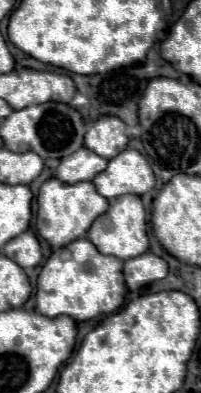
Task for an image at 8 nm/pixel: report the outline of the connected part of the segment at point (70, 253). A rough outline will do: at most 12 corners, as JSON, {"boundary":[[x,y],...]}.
{"boundary":[[76,239],[44,263],[36,311],[76,323],[124,305],[122,259]]}

